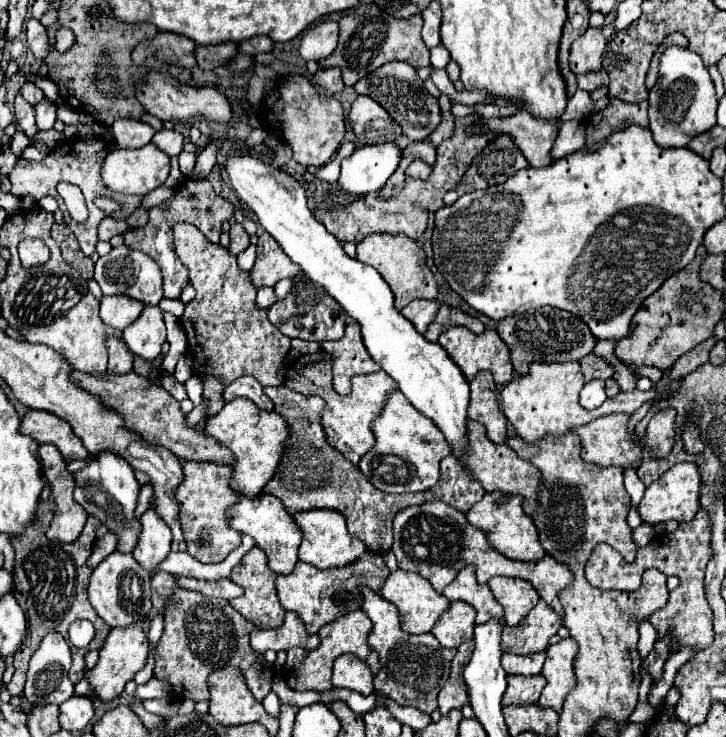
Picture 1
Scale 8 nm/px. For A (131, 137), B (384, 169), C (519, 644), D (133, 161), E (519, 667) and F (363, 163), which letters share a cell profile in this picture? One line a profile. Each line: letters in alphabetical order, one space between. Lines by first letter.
A
B F
C
D
E

